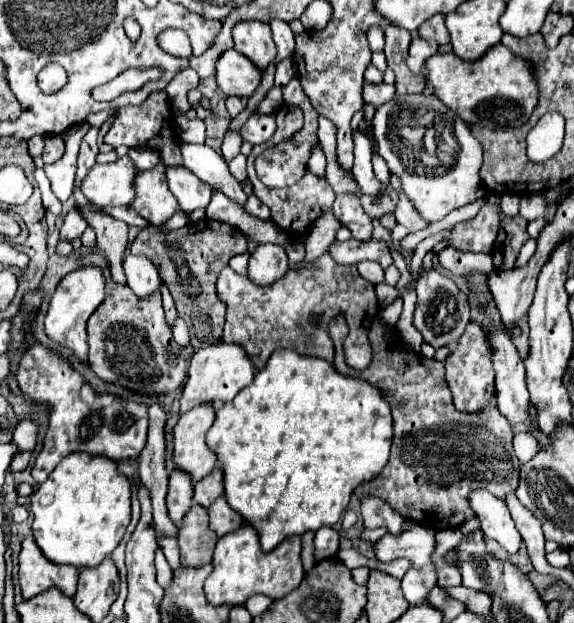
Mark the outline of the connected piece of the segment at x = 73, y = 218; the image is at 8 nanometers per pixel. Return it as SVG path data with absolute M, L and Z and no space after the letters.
M73 209L73 211L69 211L69 215L65 217L65 223L61 227L61 241L73 241L73 239L81 237L85 229L87 229L87 221L83 221L79 211Z

